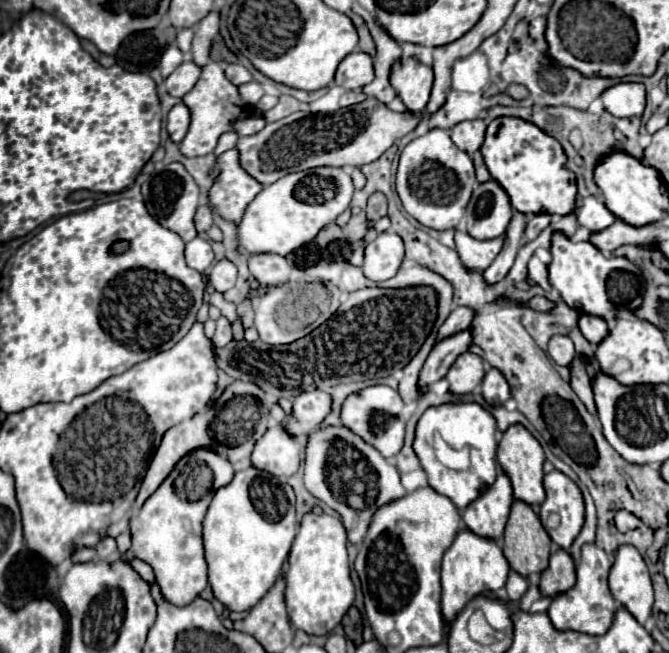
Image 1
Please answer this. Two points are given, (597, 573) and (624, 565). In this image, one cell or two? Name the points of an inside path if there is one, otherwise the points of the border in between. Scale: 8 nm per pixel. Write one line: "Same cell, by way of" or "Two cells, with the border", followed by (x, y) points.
Two cells, with the border (613, 556), (614, 564), (608, 575), (608, 585), (617, 606)

